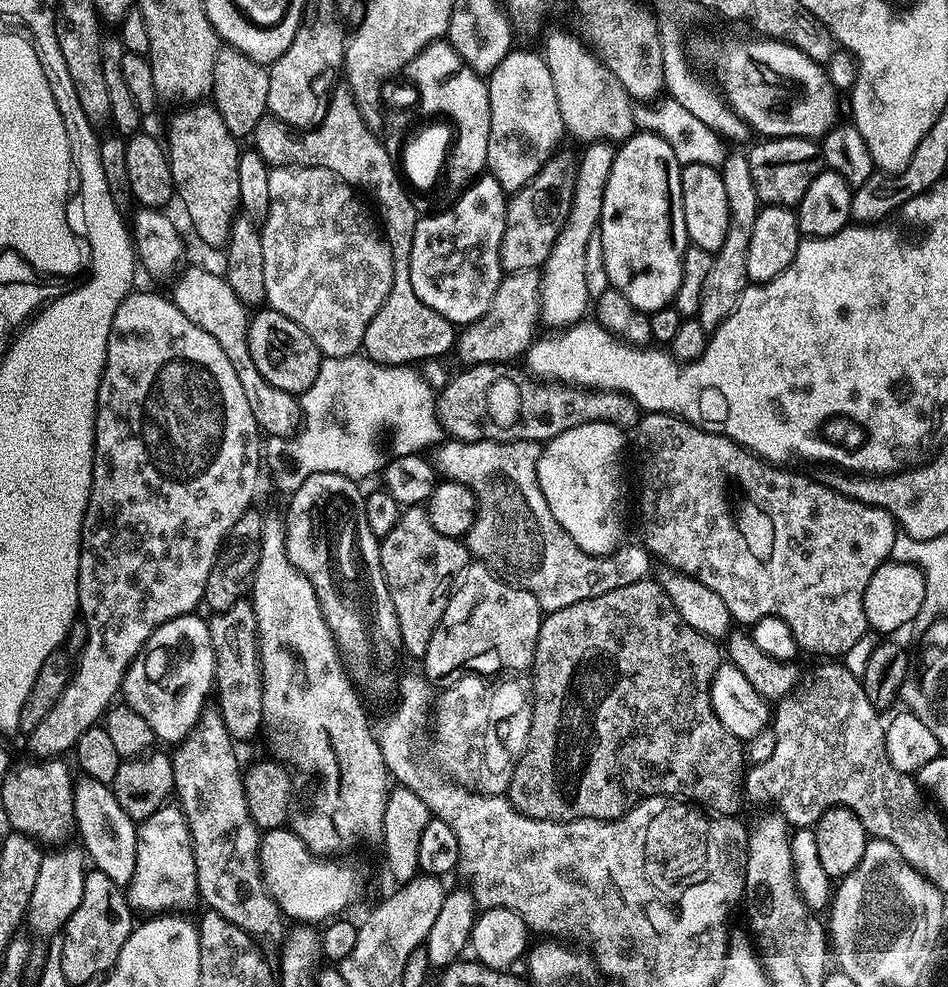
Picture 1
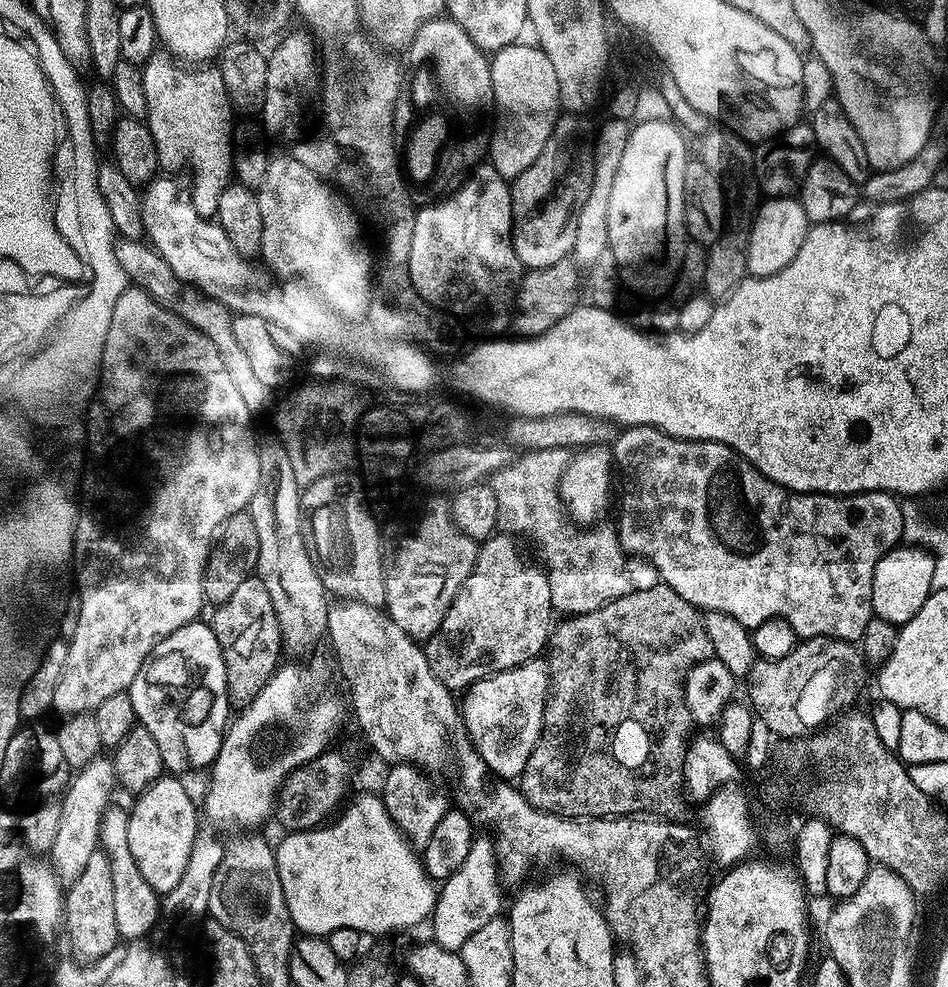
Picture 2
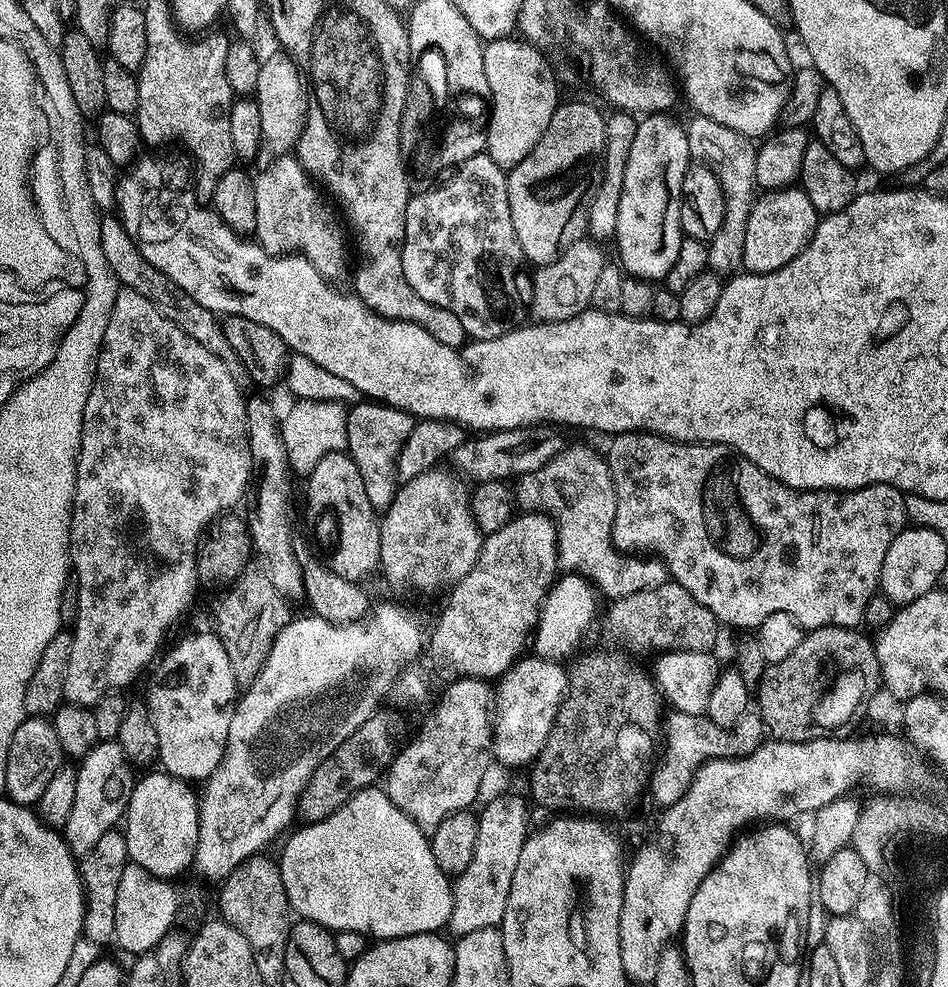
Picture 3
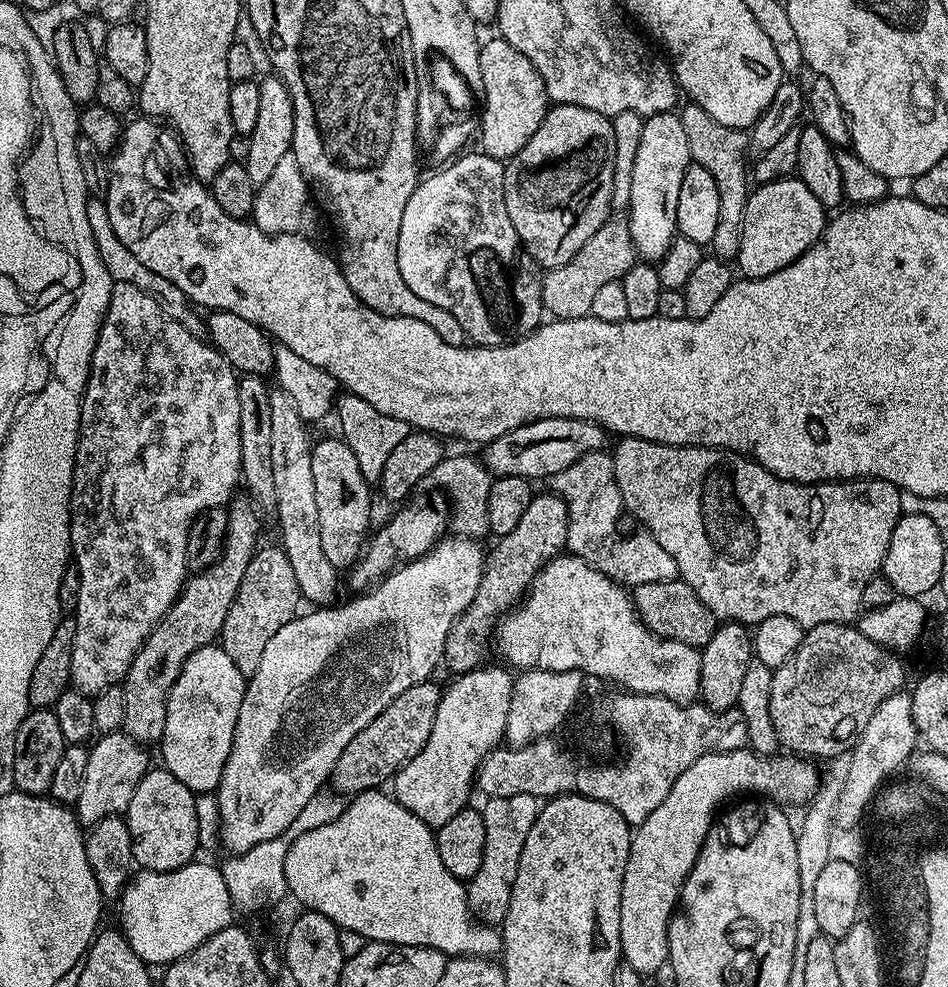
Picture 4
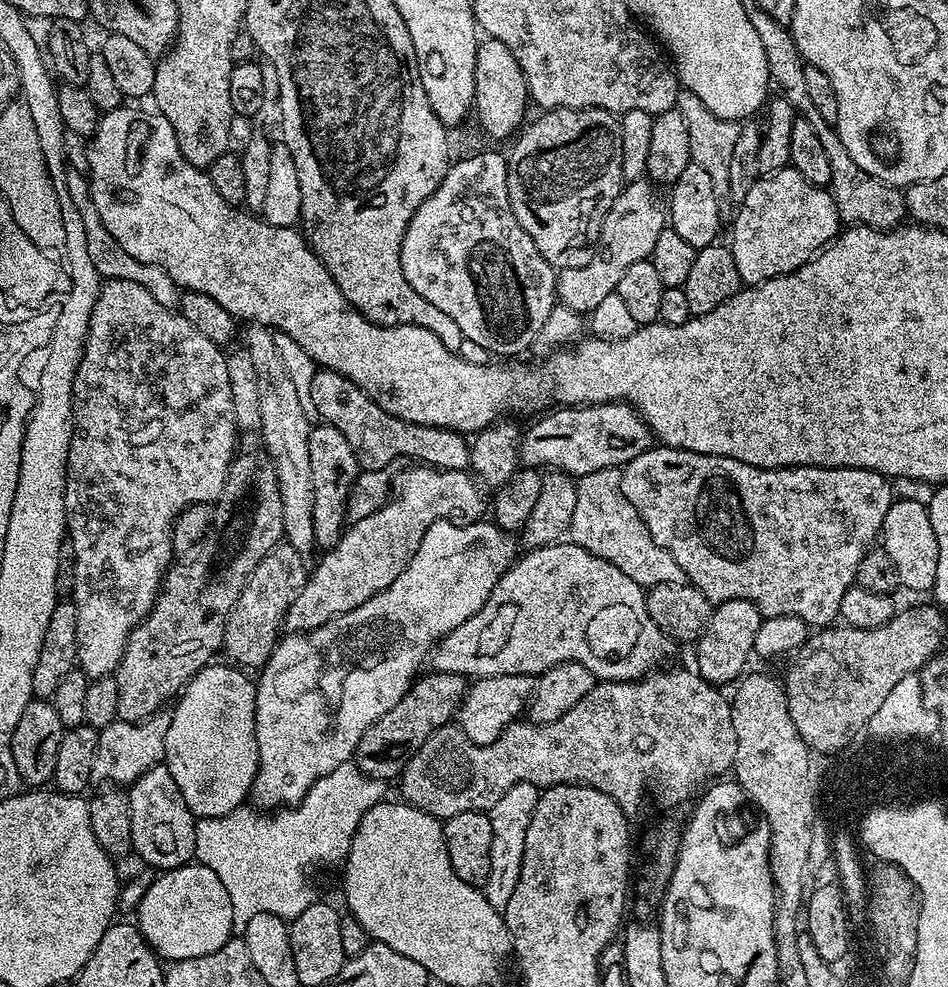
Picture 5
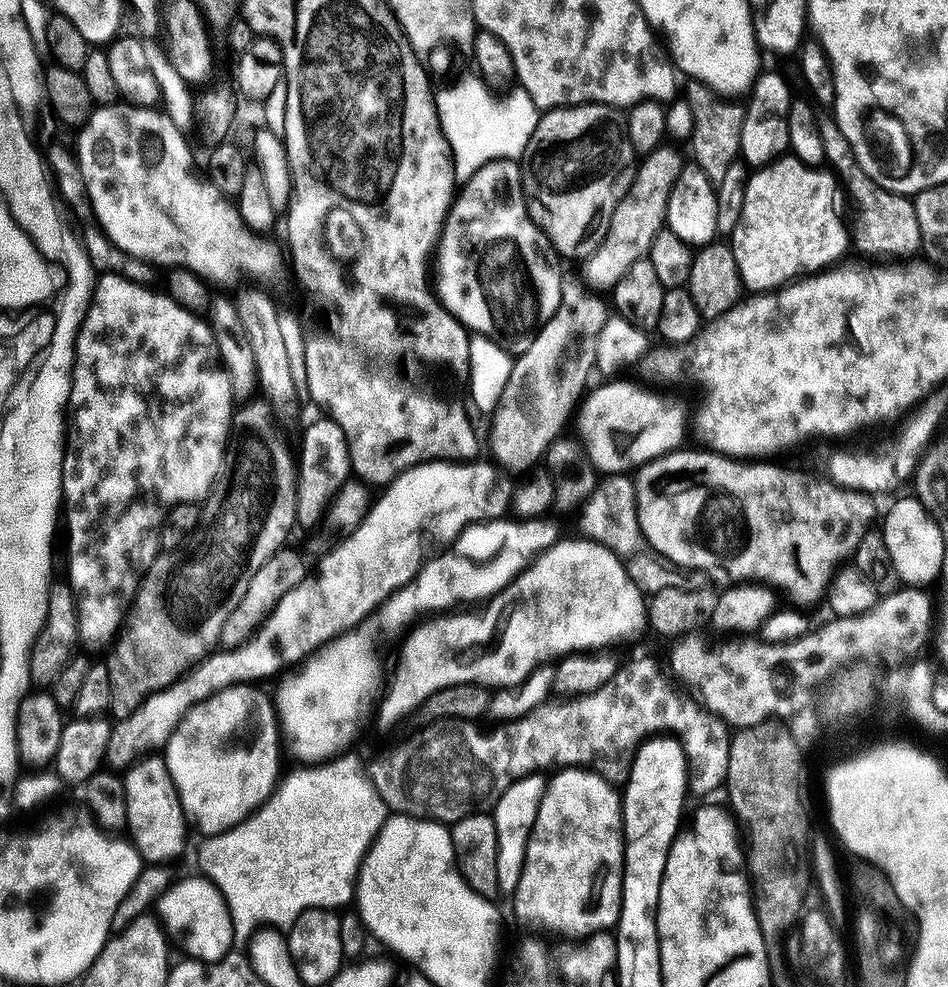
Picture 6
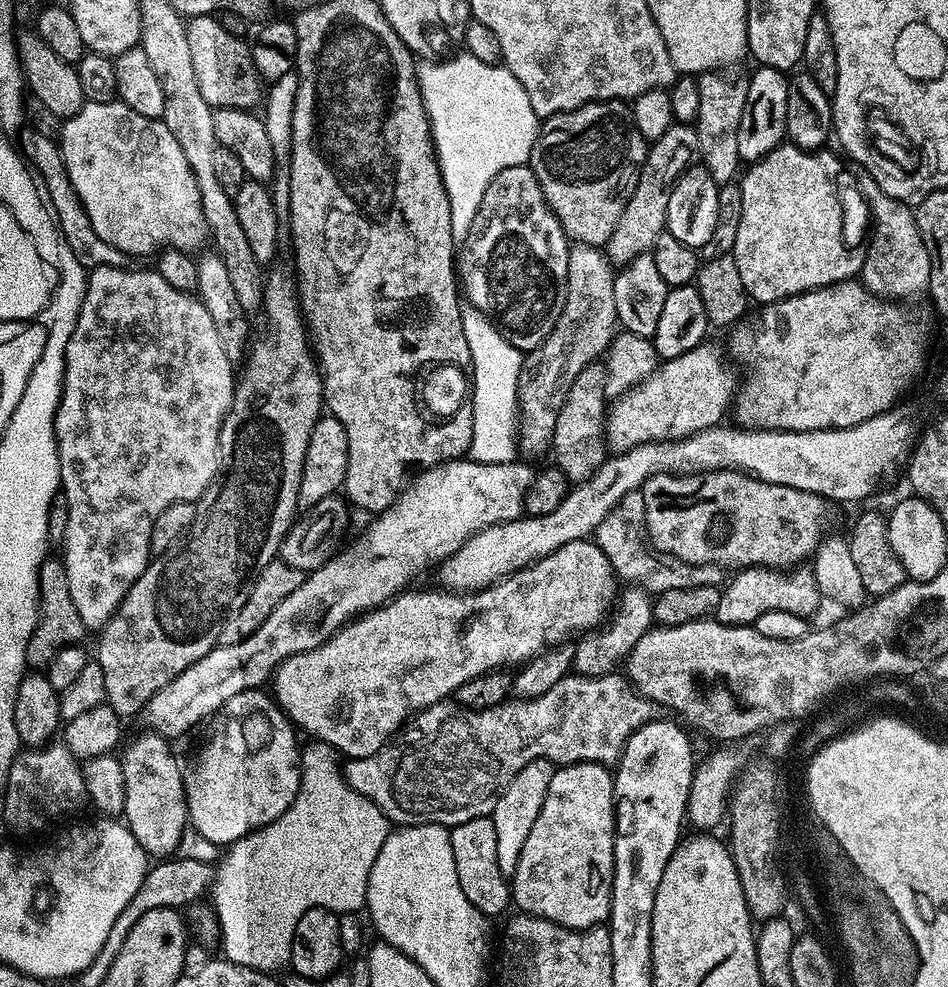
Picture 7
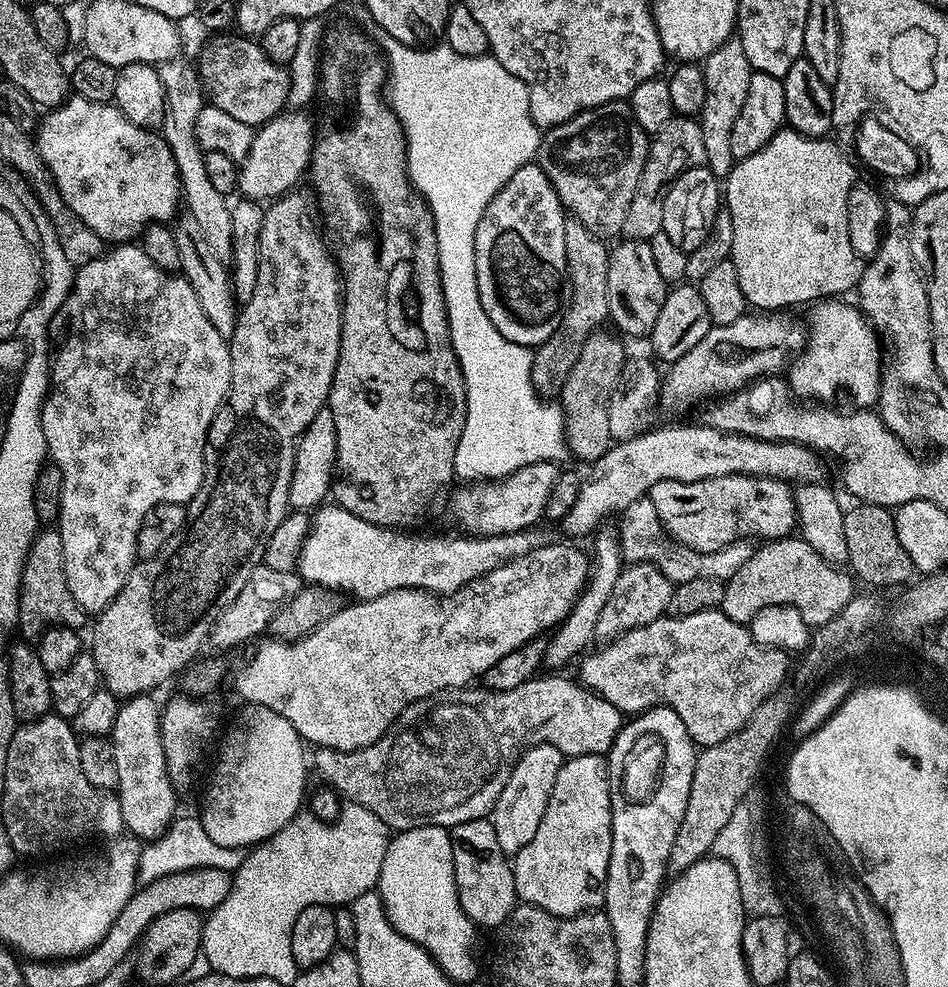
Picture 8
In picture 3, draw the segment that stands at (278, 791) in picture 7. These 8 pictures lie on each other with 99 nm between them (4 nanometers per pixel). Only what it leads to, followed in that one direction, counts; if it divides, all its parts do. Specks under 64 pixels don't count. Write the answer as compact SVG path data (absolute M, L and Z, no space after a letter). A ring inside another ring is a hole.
M208 632L188 636L168 653L165 651L148 680L146 703L154 730L158 730L159 763L163 771L189 782L207 781L218 762L222 762L232 709L238 699L238 685L234 670L230 670L230 658L226 658L226 646L222 646L219 636Z

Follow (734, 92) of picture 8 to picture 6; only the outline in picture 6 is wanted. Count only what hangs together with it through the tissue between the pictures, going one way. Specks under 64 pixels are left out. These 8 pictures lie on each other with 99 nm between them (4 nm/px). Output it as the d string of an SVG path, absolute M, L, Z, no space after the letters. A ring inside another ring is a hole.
M688 80L682 88L682 99L690 106L690 114L694 114L694 126L690 137L692 144L692 156L695 167L710 178L714 186L719 186L722 178L726 178L726 170L730 162L734 162L740 156L740 135L742 134L742 122L744 121L745 105L740 102L729 102L727 99L718 98L702 82Z

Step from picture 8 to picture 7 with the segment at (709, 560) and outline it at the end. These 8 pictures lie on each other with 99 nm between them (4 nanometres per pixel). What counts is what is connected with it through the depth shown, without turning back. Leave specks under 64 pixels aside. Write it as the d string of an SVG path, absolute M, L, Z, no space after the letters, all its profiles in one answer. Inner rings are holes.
M643 491L627 492L602 518L596 527L594 542L606 554L612 571L621 581L638 583L648 589L649 593L659 594L666 590L682 590L686 586L720 586L725 583L726 572L717 564L687 564L677 556L657 550L650 537L648 527L644 525L644 494Z

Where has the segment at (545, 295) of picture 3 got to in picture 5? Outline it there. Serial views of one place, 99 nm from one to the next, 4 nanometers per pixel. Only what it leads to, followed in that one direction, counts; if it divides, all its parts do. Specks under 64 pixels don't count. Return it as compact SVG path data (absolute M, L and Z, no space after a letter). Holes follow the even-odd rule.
M647 178L630 180L625 183L618 194L618 198L614 198L614 202L602 222L600 238L590 262L586 262L586 266L559 269L556 277L556 299L559 303L570 306L570 310L575 312L591 314L594 306L598 306L598 302L606 299L606 294L615 292L618 282L622 282L622 274L626 274L626 270L630 270L630 266L634 266L634 262L642 262L651 257L654 242L658 242L658 234L662 234L662 230L666 226L666 204L663 199L660 201L656 197L655 191L657 192L657 189Z

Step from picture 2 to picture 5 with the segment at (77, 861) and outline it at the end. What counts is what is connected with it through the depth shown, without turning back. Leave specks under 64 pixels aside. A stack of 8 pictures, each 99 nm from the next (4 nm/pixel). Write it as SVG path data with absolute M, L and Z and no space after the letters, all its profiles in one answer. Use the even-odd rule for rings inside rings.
M161 710L131 724L125 720L115 720L110 726L99 729L98 746L94 750L92 779L104 786L130 786L146 770L164 759L164 739L172 721L167 711Z

